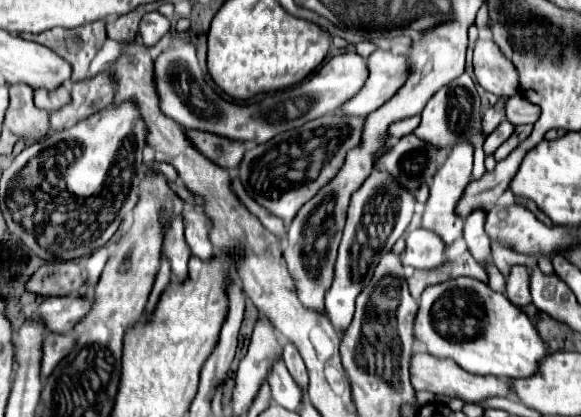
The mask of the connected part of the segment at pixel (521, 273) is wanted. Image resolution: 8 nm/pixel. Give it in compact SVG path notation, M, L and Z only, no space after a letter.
M513 266L509 270L509 276L505 278L507 288L505 296L515 304L515 306L527 306L531 302L529 294L529 270L525 266Z

